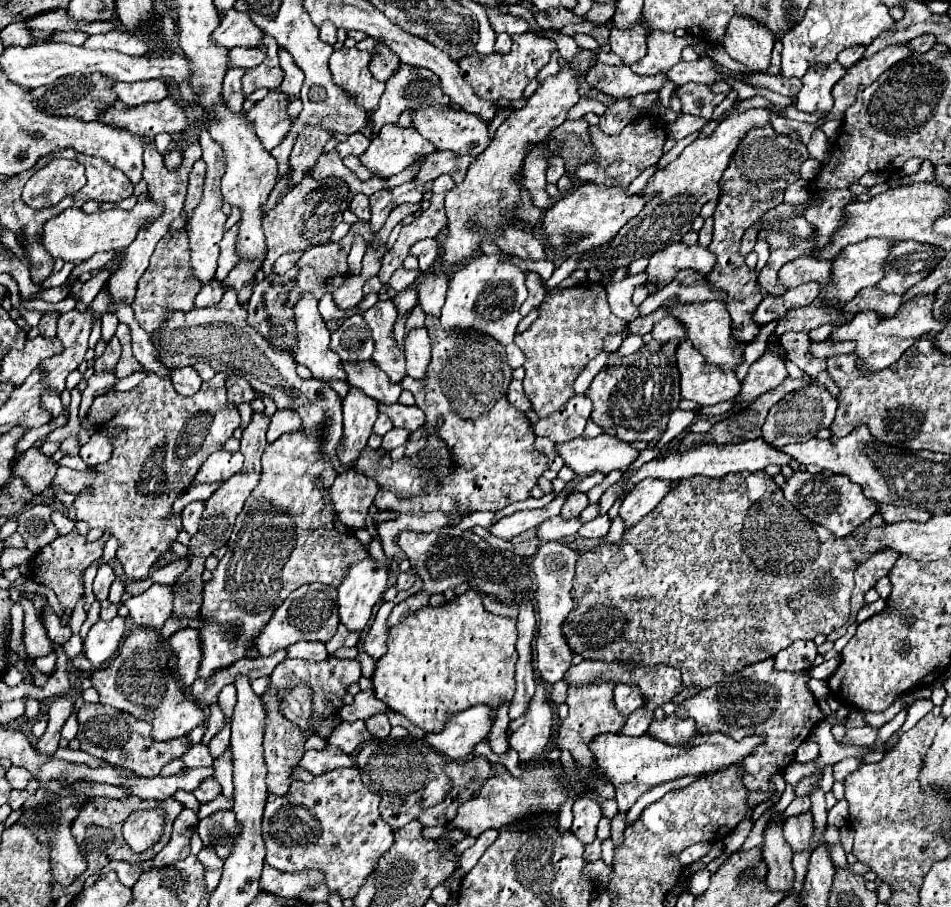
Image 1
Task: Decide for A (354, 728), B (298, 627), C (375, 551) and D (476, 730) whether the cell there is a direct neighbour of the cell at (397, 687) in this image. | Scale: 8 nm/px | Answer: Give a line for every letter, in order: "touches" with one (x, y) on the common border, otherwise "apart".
A: apart
B: apart
C: apart
D: touches (463, 711)

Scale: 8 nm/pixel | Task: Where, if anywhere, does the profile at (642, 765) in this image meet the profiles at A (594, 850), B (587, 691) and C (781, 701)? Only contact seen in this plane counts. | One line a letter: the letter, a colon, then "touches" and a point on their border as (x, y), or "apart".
A: apart
B: touches (594, 737)
C: touches (736, 740)

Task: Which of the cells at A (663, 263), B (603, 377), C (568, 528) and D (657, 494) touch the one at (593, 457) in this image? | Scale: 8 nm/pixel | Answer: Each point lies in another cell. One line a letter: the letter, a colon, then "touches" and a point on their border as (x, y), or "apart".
A: apart
B: touches (622, 439)
C: apart
D: apart

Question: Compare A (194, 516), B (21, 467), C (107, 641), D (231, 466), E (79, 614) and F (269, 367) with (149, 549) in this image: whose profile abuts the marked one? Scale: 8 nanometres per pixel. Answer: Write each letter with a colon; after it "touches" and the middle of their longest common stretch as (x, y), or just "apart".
A: touches (181, 521)
B: touches (50, 482)
C: apart
D: touches (203, 463)
E: apart
F: touches (223, 372)

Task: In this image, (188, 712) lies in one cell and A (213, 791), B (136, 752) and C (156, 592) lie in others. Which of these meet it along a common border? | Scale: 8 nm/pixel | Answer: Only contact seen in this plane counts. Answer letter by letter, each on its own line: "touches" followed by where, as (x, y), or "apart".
A: apart
B: touches (142, 719)
C: touches (146, 627)

